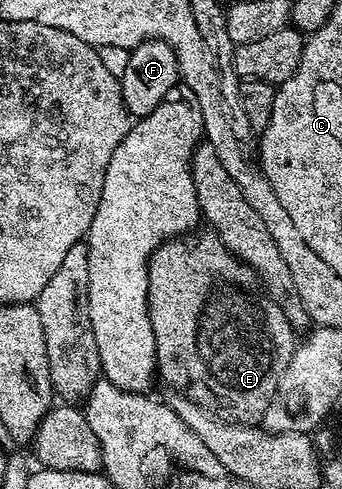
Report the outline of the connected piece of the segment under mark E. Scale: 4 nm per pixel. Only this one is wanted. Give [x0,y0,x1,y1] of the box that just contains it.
[148,230,296,422]

